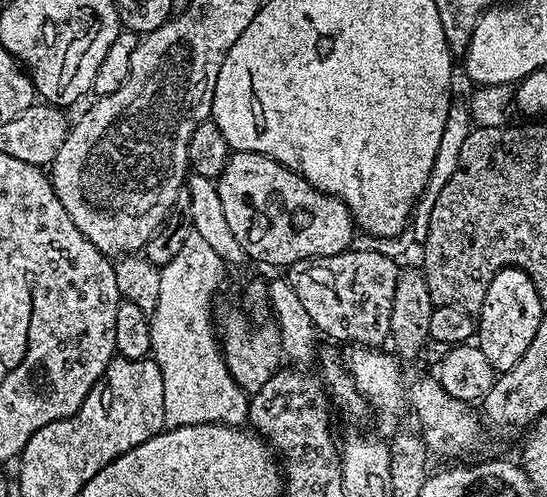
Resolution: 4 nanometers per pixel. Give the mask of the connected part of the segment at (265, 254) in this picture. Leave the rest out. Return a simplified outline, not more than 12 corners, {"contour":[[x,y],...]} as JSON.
{"contour":[[232,152],[214,181],[249,261],[353,247],[352,211],[300,173]]}

